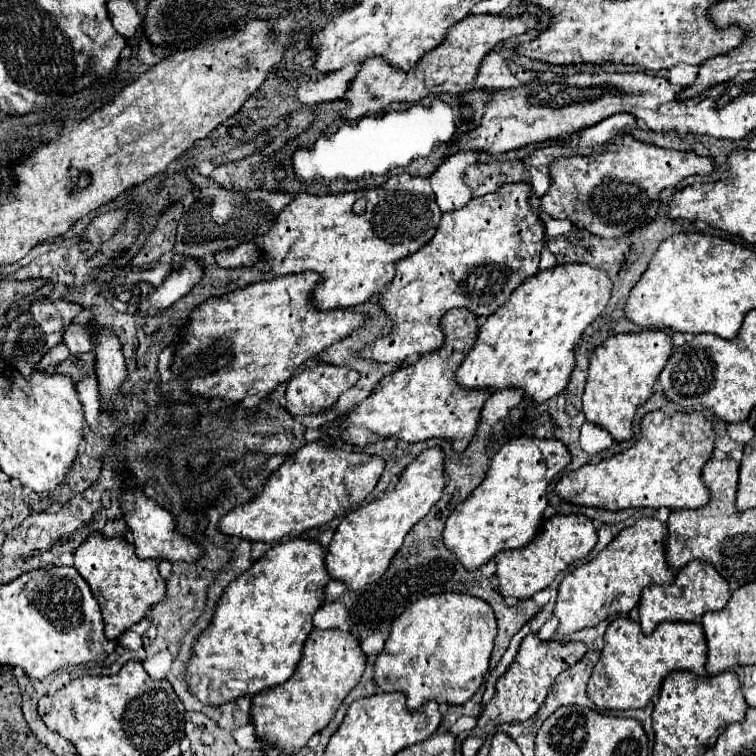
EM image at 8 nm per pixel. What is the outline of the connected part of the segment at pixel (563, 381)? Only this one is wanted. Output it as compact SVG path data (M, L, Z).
M583 263L557 265L555 269L539 271L533 277L527 277L513 291L513 297L509 297L509 301L501 309L497 309L497 313L489 315L479 327L475 345L469 349L455 373L457 385L461 385L463 389L487 389L491 393L501 389L521 389L523 395L529 397L533 403L549 401L569 383L569 375L575 367L573 347L587 325L603 313L609 297L609 277L605 277L605 273L601 273L599 269Z

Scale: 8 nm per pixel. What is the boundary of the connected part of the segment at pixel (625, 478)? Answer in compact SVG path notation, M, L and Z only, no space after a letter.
M651 411L641 419L639 437L633 447L563 475L555 485L555 493L567 503L607 511L627 507L697 509L709 501L709 489L701 479L701 469L711 459L713 441L713 427L701 413L667 415L665 411Z

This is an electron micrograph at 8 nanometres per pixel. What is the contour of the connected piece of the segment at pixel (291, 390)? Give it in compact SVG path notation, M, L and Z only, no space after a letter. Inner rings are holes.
M315 365L303 369L289 379L285 393L285 409L291 415L309 415L329 409L337 403L339 395L353 387L359 379L359 373L347 367L333 365Z

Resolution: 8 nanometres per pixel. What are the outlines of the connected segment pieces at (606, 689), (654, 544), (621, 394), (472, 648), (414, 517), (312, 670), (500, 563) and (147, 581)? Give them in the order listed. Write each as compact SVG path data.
M617 617L605 631L605 645L589 681L587 697L599 709L639 709L645 707L661 687L661 681L673 671L693 671L705 675L707 645L697 623L661 623L651 635L643 635L639 623L629 617Z
M643 517L631 527L623 529L595 559L577 567L563 577L553 615L559 619L557 635L571 635L585 627L595 627L607 617L627 615L639 605L641 591L651 585L665 587L673 583L675 573L669 569L663 555L663 541L667 537L665 523L653 517Z
M639 331L609 337L599 345L591 359L587 371L587 383L583 391L583 415L587 421L611 433L613 441L631 439L631 423L637 407L641 407L653 393L653 385L673 351L671 337L663 331Z
M459 593L423 597L393 621L385 647L375 659L373 681L381 691L405 693L409 709L427 701L463 705L481 687L495 635L495 615L483 599Z
M439 447L425 449L403 469L393 489L387 489L379 499L345 515L329 543L329 553L325 557L325 567L331 579L341 581L349 591L357 591L363 585L377 581L389 567L389 561L397 549L403 545L409 529L421 521L441 497L443 487L443 453Z
M313 629L303 645L295 673L283 685L265 689L251 699L251 723L261 741L259 751L281 749L283 755L299 753L315 733L327 727L341 701L357 685L363 669L365 655L353 635L337 629Z
M553 515L547 519L537 537L521 549L509 549L495 555L497 571L495 577L499 581L499 593L503 597L529 599L537 591L547 589L557 573L565 571L573 561L583 559L597 543L597 533L589 517L585 515Z
M91 533L75 551L75 569L99 601L107 639L123 635L147 615L151 605L157 605L165 597L165 581L159 575L157 563L153 559L139 559L133 545L121 537L105 539L101 533Z

